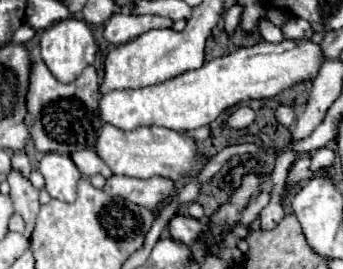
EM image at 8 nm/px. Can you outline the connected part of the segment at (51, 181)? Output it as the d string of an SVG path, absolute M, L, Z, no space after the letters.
M44 154L38 168L46 180L46 190L52 198L58 198L62 202L74 202L76 200L76 186L82 174L78 172L76 164L70 156L64 154Z

